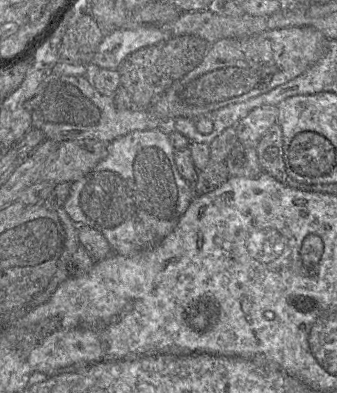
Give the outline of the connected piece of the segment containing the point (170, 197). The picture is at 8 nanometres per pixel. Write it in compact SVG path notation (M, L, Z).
M152 129L146 131L133 131L124 136L118 137L108 144L107 155L101 160L95 168L86 176L71 184L70 194L66 199L63 209L69 215L70 219L76 225L87 225L100 231L108 243L110 244L114 253L124 256L130 256L134 253L140 252L144 249L151 248L159 244L167 235L169 235L176 227L179 219L189 207L191 201L195 197L193 185L187 182L178 172L174 161L175 149L169 141L169 134L161 129Z

